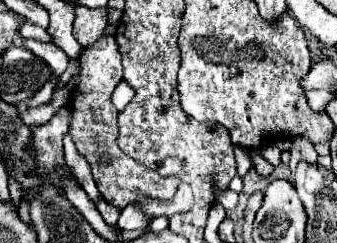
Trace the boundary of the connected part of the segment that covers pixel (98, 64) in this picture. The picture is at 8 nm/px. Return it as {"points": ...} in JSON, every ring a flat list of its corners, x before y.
{"points":[[113,36,101,38,101,42,95,42,93,46,87,46,81,52,81,82,73,90,71,106,73,106,73,120,69,134,73,136,77,150,89,160,93,168,93,178,103,194,103,198,109,204,115,204,119,208,125,208,127,204,141,202,141,198,173,198,179,178,173,176,159,176,151,168,145,168,139,162,133,162,123,150,117,146,117,108,111,104,111,94,115,86,123,78,123,66,121,66,121,54,117,48,117,42]]}

